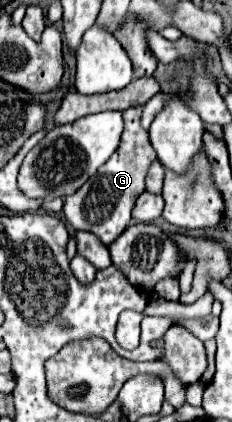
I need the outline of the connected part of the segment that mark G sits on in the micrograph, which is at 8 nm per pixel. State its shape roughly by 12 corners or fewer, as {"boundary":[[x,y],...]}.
{"boundary":[[140,120],[80,192],[66,222],[110,246],[130,224],[156,154]]}

